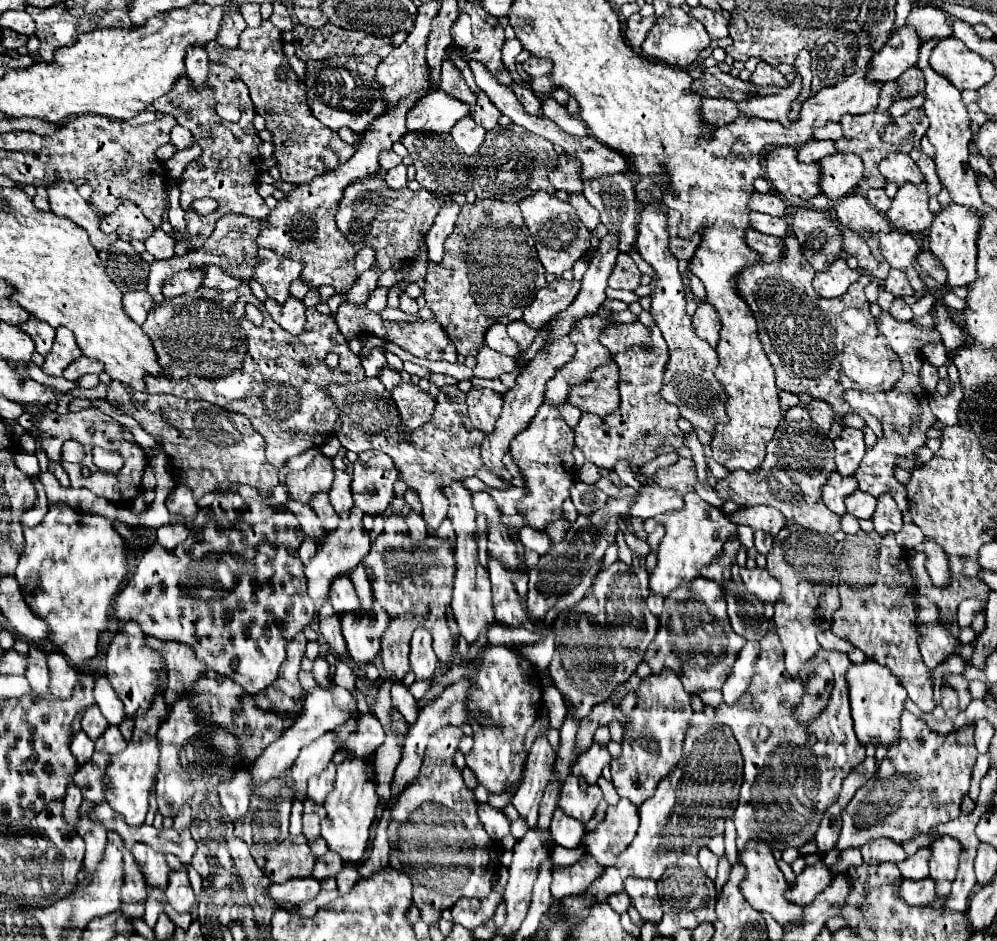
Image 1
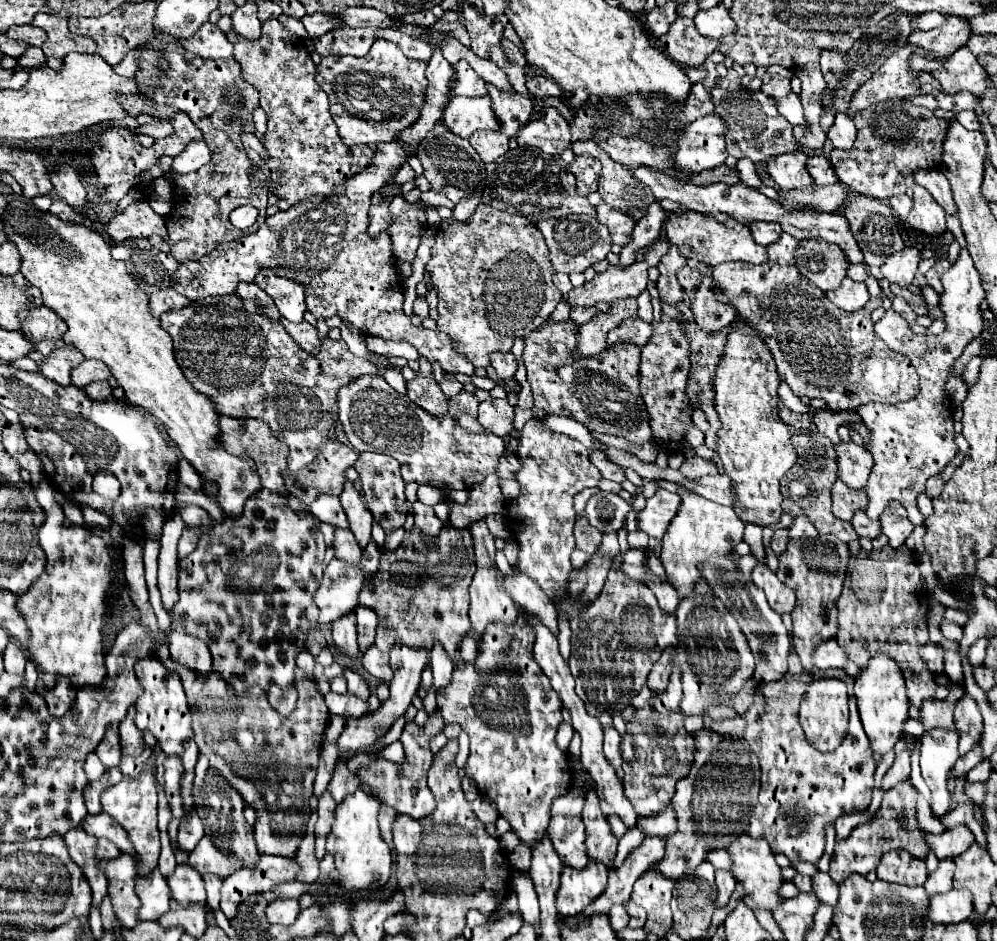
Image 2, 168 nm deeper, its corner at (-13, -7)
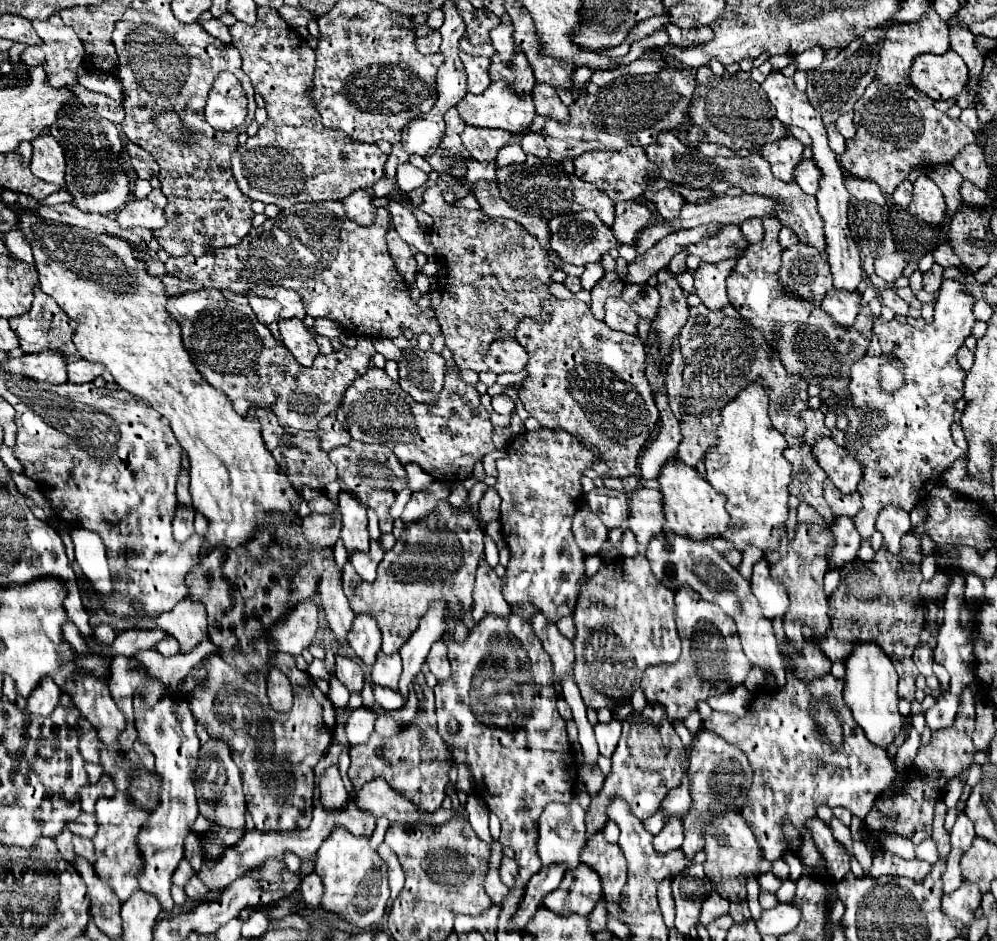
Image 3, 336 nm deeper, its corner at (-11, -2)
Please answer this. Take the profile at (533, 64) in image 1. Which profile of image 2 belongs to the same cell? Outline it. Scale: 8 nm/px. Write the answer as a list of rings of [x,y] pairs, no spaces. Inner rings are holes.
[[[547,76],[529,78],[527,80],[527,88],[529,88],[529,92],[535,98],[535,102],[533,102],[535,110],[543,110],[543,98],[545,96],[561,96],[563,94],[563,90],[559,88],[559,84],[553,82],[553,80],[549,80]]]

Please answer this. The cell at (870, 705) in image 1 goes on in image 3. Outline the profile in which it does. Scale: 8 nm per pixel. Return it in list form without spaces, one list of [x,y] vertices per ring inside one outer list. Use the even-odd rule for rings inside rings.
[[[853,641],[853,647],[845,659],[845,705],[851,709],[855,721],[863,727],[867,739],[877,747],[889,747],[901,731],[903,717],[897,711],[897,673],[891,659],[875,643]]]

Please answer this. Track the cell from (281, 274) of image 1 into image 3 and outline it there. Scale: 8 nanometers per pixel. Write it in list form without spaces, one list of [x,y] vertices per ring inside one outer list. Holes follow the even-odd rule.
[[[255,285],[251,287],[251,293],[259,295],[259,297],[267,297],[267,299],[275,299],[281,303],[281,319],[305,319],[305,307],[301,303],[301,297],[291,291],[291,289],[283,289],[283,287],[269,287],[269,285]]]

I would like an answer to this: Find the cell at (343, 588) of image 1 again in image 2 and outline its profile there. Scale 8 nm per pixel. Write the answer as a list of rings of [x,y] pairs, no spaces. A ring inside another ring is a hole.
[[[357,606],[355,608],[355,616],[357,616],[357,638],[359,638],[359,646],[361,646],[361,650],[365,650],[375,640],[377,614],[371,608]]]

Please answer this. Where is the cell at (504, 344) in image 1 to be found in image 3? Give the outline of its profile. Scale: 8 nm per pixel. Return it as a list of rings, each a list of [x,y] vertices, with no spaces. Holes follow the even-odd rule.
[[[555,297],[543,303],[539,315],[525,317],[517,325],[517,341],[529,353],[529,363],[525,367],[529,379],[519,391],[519,399],[529,417],[535,417],[541,427],[569,431],[595,455],[597,461],[603,461],[609,467],[609,477],[623,479],[635,475],[637,457],[659,421],[659,411],[645,377],[645,343],[637,335],[611,331],[603,321],[591,315],[587,303]]]

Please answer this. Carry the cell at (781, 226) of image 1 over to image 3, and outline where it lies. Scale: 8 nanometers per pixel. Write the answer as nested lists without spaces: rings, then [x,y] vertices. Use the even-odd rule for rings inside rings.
[[[747,219],[743,225],[743,237],[749,241],[749,243],[759,243],[763,239],[763,225],[761,225],[761,219]]]

